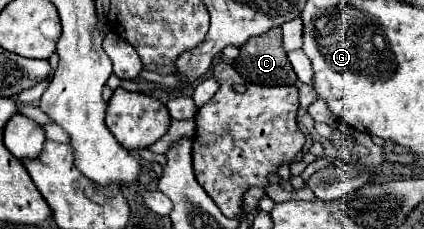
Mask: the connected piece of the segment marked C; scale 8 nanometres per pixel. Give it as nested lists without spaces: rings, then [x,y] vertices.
[[[271,28],[263,36],[255,36],[241,46],[233,68],[251,84],[287,86],[295,84],[297,76],[287,60],[281,44],[281,28]]]

